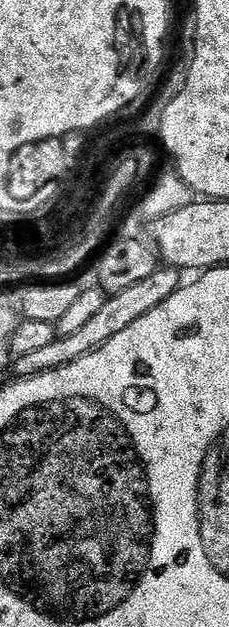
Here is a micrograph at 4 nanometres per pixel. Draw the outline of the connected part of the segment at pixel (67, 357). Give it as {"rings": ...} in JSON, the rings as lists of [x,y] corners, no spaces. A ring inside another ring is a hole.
{"rings":[[[168,265],[158,266],[157,271],[151,273],[151,277],[138,281],[136,285],[131,285],[131,289],[123,289],[123,293],[108,296],[103,309],[99,309],[99,313],[95,313],[95,318],[87,321],[87,325],[82,325],[76,333],[58,335],[57,339],[51,341],[51,345],[45,346],[44,349],[20,356],[16,360],[16,374],[21,377],[38,375],[44,371],[59,369],[63,365],[71,365],[71,361],[79,361],[79,357],[87,357],[87,353],[98,351],[103,345],[107,345],[107,341],[111,341],[111,337],[123,333],[127,325],[135,325],[139,317],[151,313],[155,305],[163,305],[163,301],[167,301],[167,297],[171,297],[171,293],[175,293],[182,283],[183,275],[178,268]]]}

